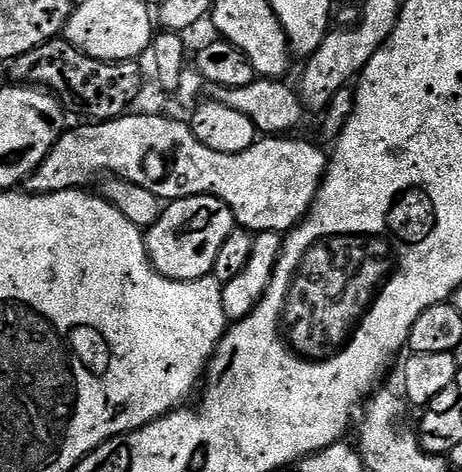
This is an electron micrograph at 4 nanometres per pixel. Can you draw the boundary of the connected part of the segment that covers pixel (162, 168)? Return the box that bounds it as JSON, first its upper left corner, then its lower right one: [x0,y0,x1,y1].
[26,113,329,233]

